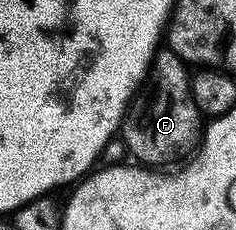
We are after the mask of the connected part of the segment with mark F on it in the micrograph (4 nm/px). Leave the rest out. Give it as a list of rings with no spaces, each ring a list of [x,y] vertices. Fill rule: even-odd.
[[[162,49],[155,54],[154,62],[150,65],[150,74],[134,96],[120,128],[120,139],[126,142],[127,149],[138,158],[135,160],[139,164],[149,165],[154,169],[161,168],[161,163],[177,164],[181,155],[189,156],[199,146],[204,134],[204,116],[193,100],[191,78],[191,68],[174,51]]]

